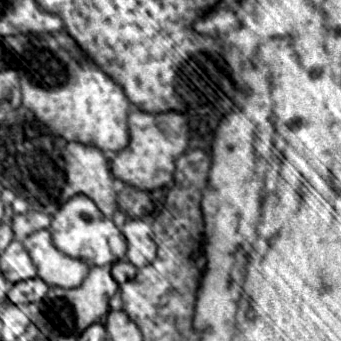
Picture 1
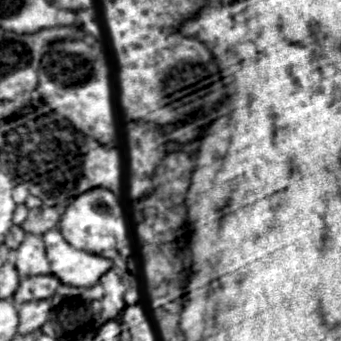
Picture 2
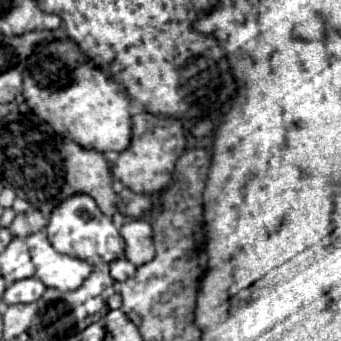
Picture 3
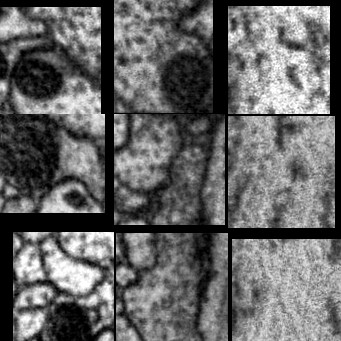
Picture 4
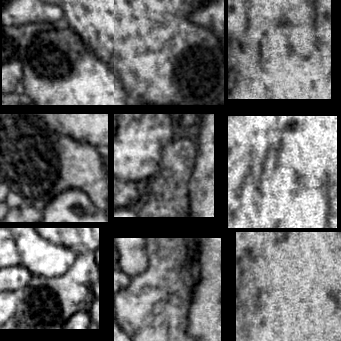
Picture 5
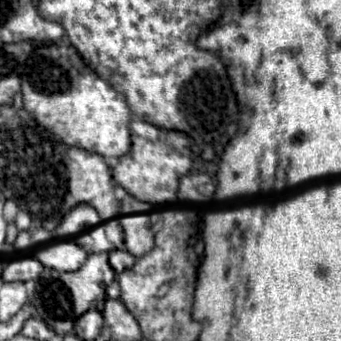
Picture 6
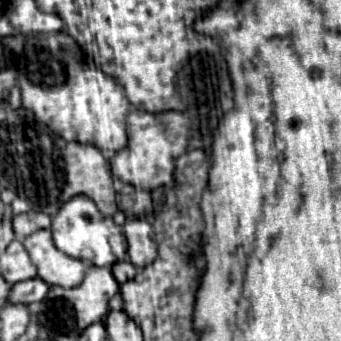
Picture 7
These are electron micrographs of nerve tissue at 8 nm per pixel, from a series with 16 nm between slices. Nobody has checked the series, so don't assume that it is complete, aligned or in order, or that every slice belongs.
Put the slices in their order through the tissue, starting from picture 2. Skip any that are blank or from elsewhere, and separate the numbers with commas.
2, 4, 3, 5, 6, 1, 7

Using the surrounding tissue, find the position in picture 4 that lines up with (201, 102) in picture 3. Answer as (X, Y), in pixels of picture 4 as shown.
(186, 101)

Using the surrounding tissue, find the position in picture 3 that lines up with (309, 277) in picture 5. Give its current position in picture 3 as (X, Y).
(301, 273)

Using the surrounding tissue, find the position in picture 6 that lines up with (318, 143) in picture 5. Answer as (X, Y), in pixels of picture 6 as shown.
(325, 157)

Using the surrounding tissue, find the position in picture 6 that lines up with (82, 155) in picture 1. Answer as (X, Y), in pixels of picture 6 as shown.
(83, 161)

